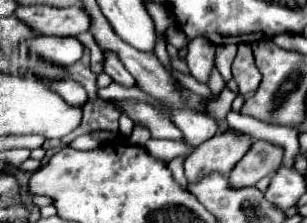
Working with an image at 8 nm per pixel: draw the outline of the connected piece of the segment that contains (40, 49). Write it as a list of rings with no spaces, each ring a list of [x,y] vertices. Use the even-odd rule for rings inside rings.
[[[42,35],[28,43],[28,51],[36,53],[46,61],[54,61],[58,65],[74,65],[82,57],[84,45],[76,37]]]

